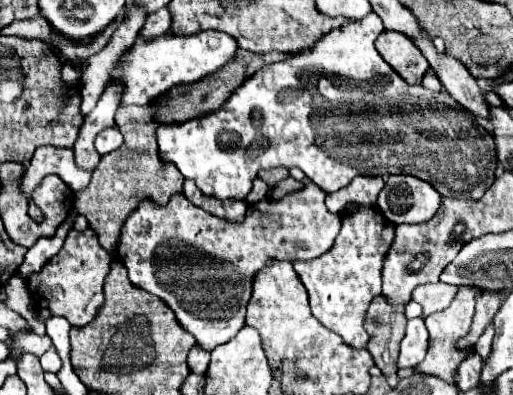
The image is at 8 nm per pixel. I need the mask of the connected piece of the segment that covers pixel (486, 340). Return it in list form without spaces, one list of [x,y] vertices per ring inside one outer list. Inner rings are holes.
[[[490,325],[488,329],[486,329],[486,333],[478,339],[478,343],[476,343],[476,347],[474,347],[474,351],[482,357],[482,359],[486,359],[486,355],[490,355],[490,347],[492,347],[492,335],[494,335],[494,327]]]

